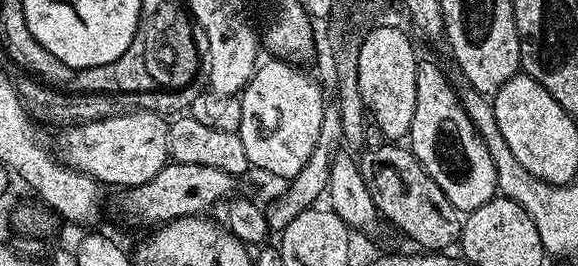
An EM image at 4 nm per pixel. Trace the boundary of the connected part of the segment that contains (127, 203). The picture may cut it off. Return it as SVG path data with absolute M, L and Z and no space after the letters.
M170 161L160 171L156 171L156 175L152 175L152 179L148 179L148 183L129 186L123 192L126 194L122 197L122 209L134 221L165 223L175 221L181 217L197 217L210 211L206 209L220 204L222 200L225 202L227 199L233 198L236 193L234 185L236 185L236 179L228 171L216 171L216 167L200 167L200 163Z

